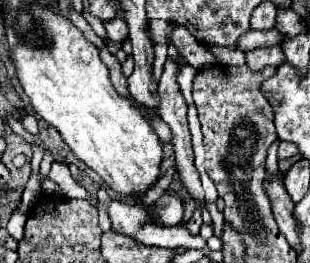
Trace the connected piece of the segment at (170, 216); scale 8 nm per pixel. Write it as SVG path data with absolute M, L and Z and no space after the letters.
M165 192L155 202L155 214L157 214L157 218L159 218L157 222L161 226L175 226L183 218L183 202L173 192Z

